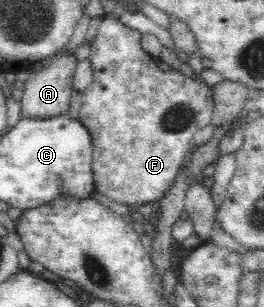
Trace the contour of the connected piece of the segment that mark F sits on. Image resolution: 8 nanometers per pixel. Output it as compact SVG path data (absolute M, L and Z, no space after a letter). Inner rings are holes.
M102 17L97 35L90 41L93 82L83 92L79 115L92 138L95 190L131 208L154 203L167 193L191 150L194 135L212 124L214 108L212 86L164 67L142 49L141 36L119 18Z

